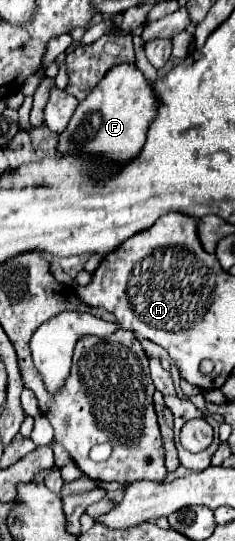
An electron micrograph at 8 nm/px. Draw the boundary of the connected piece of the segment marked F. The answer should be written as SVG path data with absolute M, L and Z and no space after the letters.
M120 63L118 67L112 67L102 83L98 83L98 87L94 87L94 91L78 105L66 131L60 133L58 151L106 155L106 159L126 163L126 159L138 155L156 113L158 95L154 95L154 83L144 77L136 63Z

